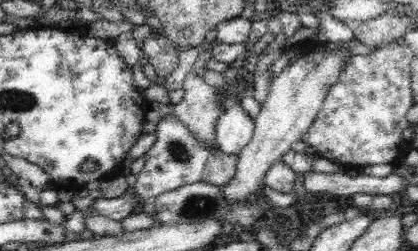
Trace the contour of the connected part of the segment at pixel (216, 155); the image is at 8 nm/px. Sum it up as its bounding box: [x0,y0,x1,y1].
[201,145,238,187]

